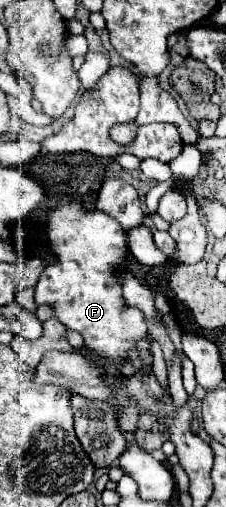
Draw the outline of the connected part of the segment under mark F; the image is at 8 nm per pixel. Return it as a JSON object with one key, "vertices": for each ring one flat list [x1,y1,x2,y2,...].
{"vertices":[[59,204,47,218,51,250,57,256,55,266,47,266,35,286,37,304,51,304,55,316,85,338,85,346,105,358,109,384,121,372,121,364,135,354,135,342,147,338,143,312,125,304,117,270,127,256,127,234,103,212,85,212,81,204]]}

